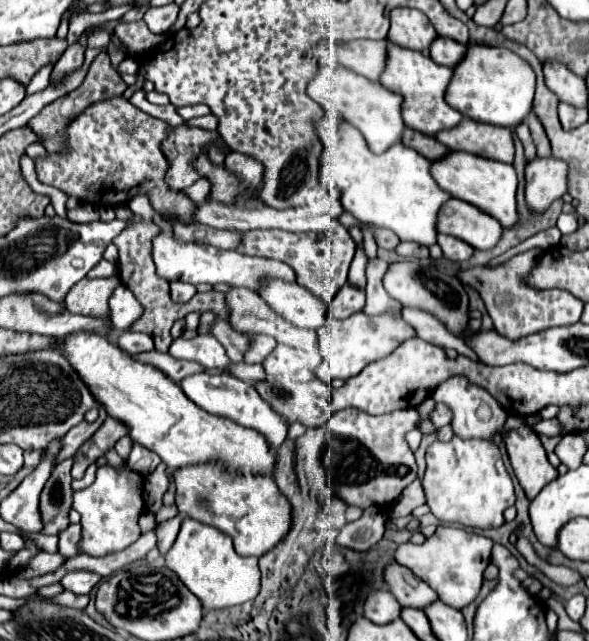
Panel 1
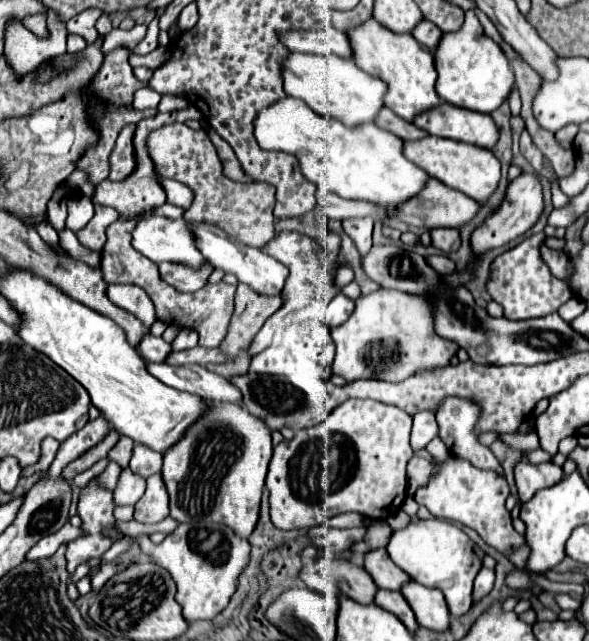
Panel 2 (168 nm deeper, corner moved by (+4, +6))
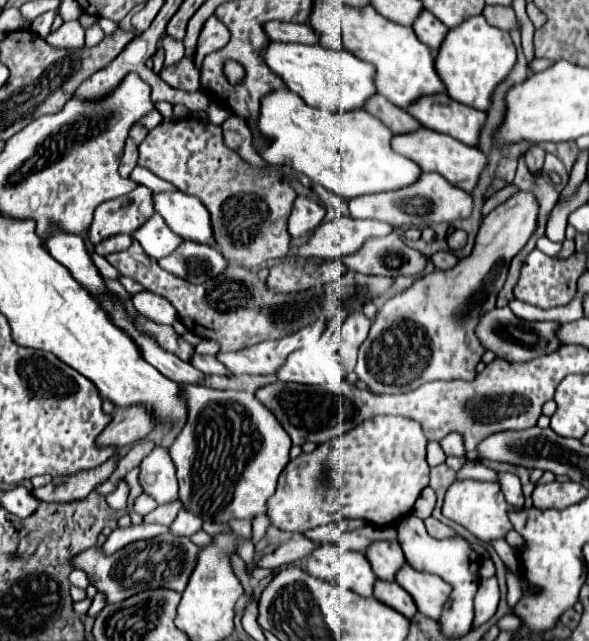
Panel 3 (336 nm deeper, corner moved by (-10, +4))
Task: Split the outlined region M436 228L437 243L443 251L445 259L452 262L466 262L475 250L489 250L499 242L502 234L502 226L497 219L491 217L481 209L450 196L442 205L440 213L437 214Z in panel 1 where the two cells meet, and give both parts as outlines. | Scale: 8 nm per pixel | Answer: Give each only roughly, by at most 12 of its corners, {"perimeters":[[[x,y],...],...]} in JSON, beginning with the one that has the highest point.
{"perimeters":[[[450,196],[437,214],[438,234],[476,250],[499,242],[502,226]],[[437,234],[444,258],[466,262],[476,250],[451,235]]]}

